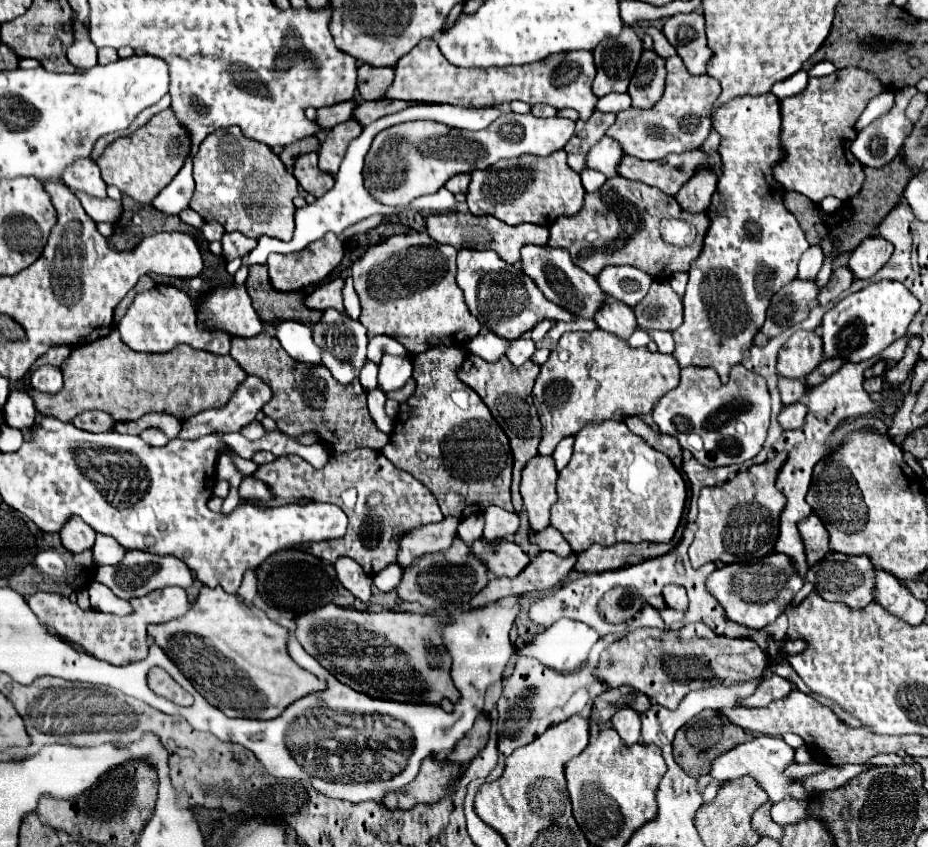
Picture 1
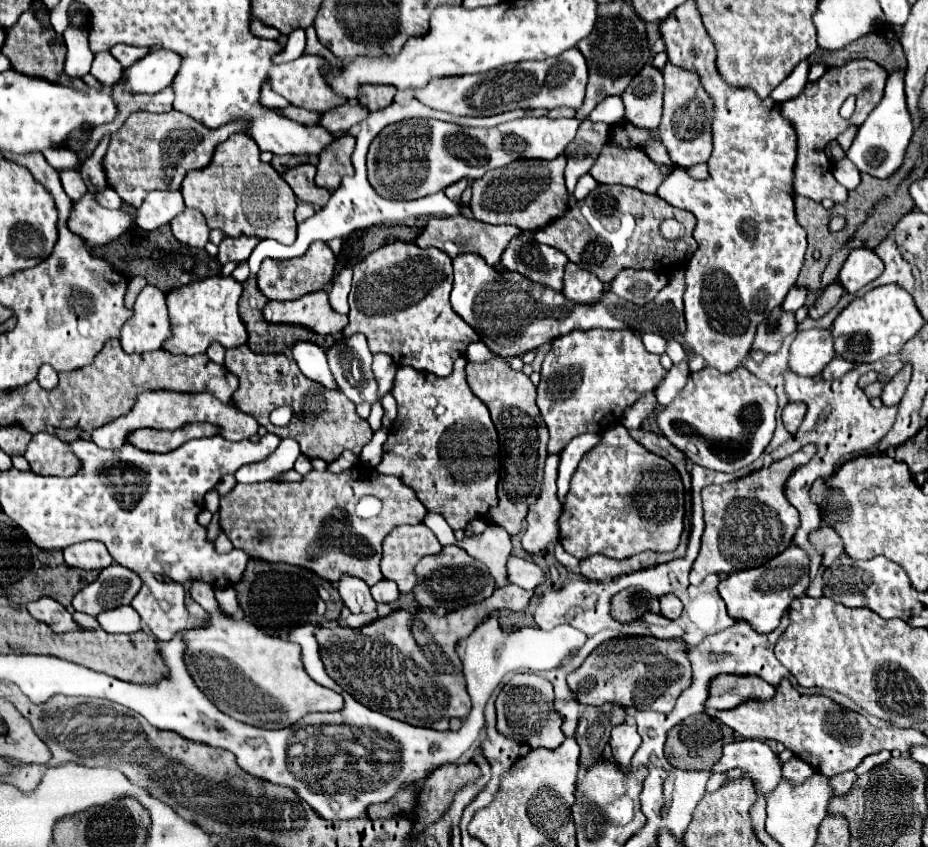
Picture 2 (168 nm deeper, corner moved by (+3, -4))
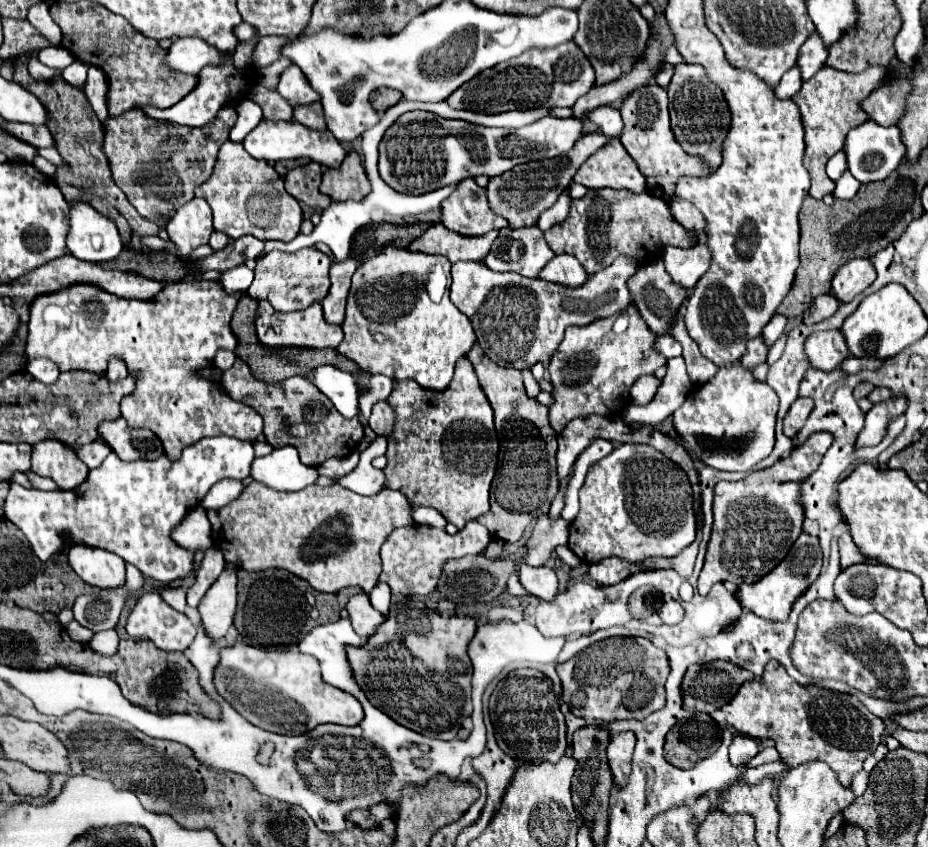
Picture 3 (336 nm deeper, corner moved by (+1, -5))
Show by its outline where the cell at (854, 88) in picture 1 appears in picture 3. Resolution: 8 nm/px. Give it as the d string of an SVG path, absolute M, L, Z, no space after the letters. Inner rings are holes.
M870 66L864 72L842 72L836 68L822 68L814 78L806 80L802 84L802 90L792 98L794 104L800 108L802 124L806 132L806 152L804 152L804 168L812 176L810 196L816 200L822 200L826 194L832 194L836 184L826 174L826 162L828 158L844 146L846 134L852 128L858 128L862 122L868 120L866 112L862 110L860 102L870 96L872 90L880 88L884 84L886 70L882 66Z

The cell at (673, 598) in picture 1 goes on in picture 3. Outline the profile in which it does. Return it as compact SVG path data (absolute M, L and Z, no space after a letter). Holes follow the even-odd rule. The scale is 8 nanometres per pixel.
M670 600L670 602L664 602L664 606L660 608L658 614L664 624L678 624L684 618L684 608L680 602Z

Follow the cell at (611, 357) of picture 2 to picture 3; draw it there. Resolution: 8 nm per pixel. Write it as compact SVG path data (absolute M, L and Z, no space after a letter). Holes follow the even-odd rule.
M630 306L630 326L624 334L614 334L612 324L614 316L596 320L588 326L566 328L564 340L550 358L548 372L554 402L548 406L548 416L556 434L560 434L570 420L586 418L594 412L614 418L616 408L616 416L620 416L630 406L632 384L640 376L654 374L666 364L666 358L652 348L656 334L642 320L636 306Z

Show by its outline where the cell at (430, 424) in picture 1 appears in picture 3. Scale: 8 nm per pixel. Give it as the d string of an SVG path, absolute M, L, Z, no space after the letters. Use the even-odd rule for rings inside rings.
M468 358L458 360L456 374L450 386L442 392L426 390L414 380L394 382L394 392L388 396L388 404L390 408L394 408L396 414L394 432L388 436L388 450L386 450L388 464L382 470L388 488L402 492L414 506L436 508L458 530L462 530L466 522L486 514L490 510L490 484L496 474L498 462L498 438L494 430L490 402L478 384L470 360Z

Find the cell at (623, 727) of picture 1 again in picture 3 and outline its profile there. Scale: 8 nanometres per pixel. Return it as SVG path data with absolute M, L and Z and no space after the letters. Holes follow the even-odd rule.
M620 732L620 734L612 736L612 740L608 744L608 762L610 762L610 770L614 774L614 784L618 788L624 786L630 776L634 744L636 744L634 732Z

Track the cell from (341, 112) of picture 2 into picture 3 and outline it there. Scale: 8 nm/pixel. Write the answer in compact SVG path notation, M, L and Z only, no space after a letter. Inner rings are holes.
M314 102L308 106L294 108L294 120L312 128L312 130L326 130L326 118L322 116L322 104Z

